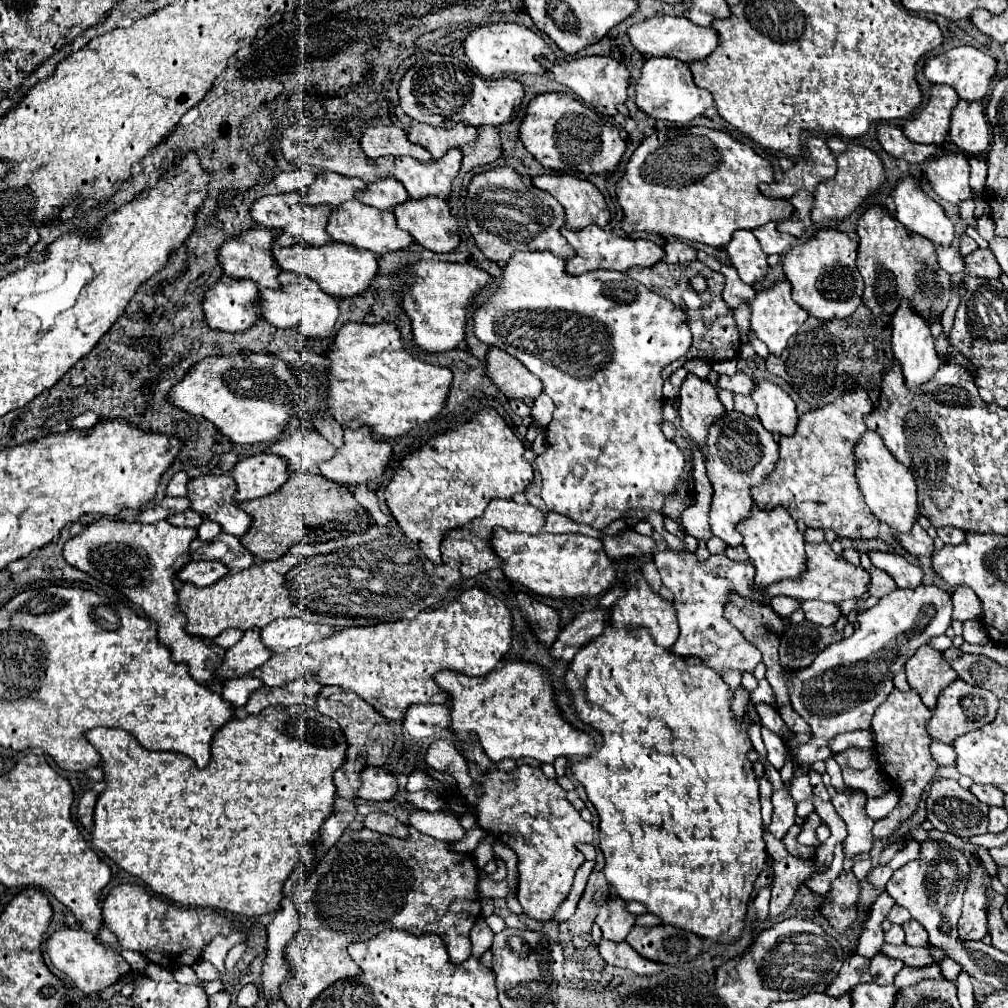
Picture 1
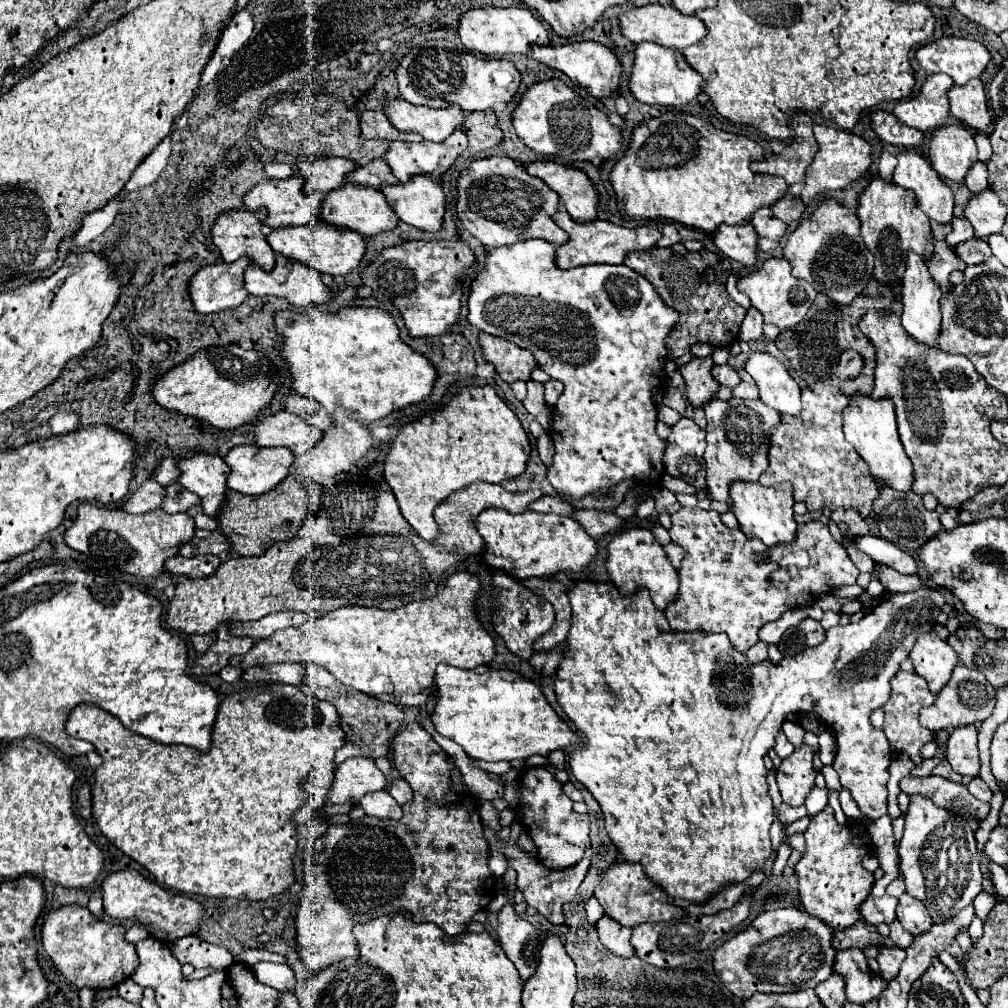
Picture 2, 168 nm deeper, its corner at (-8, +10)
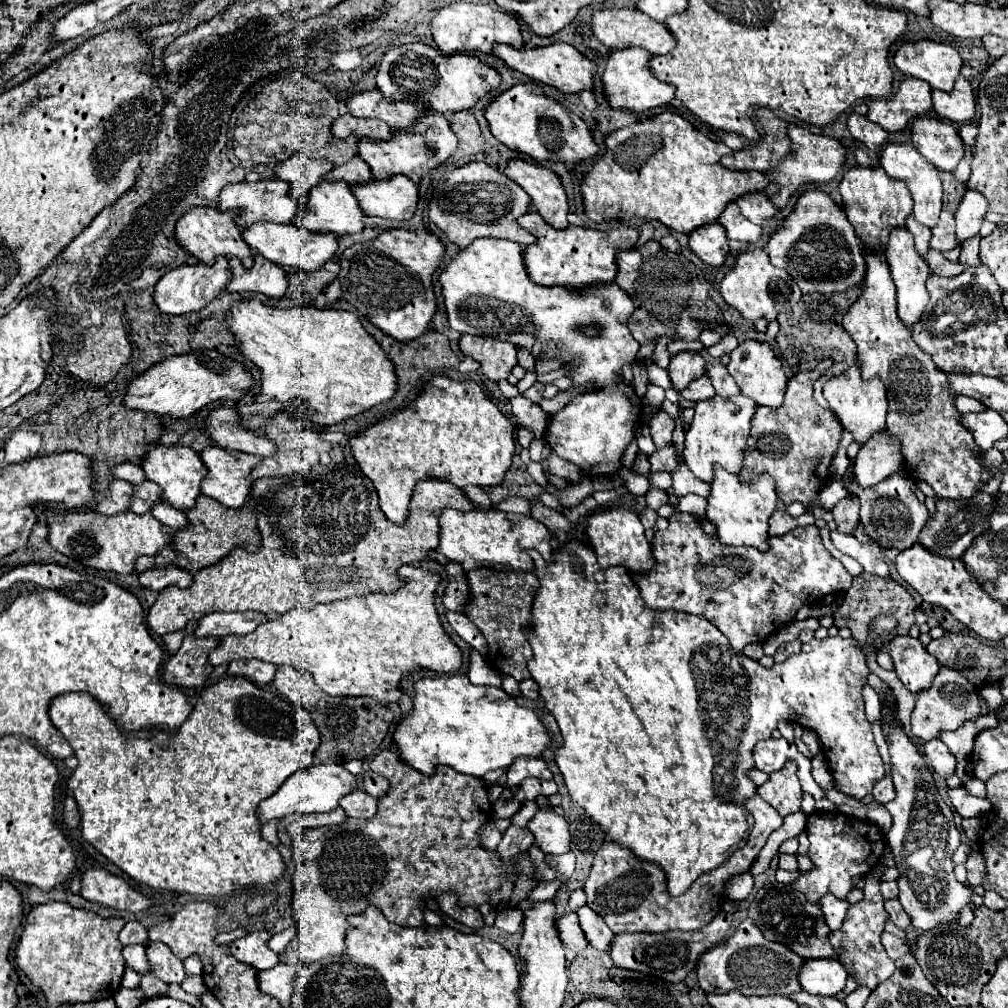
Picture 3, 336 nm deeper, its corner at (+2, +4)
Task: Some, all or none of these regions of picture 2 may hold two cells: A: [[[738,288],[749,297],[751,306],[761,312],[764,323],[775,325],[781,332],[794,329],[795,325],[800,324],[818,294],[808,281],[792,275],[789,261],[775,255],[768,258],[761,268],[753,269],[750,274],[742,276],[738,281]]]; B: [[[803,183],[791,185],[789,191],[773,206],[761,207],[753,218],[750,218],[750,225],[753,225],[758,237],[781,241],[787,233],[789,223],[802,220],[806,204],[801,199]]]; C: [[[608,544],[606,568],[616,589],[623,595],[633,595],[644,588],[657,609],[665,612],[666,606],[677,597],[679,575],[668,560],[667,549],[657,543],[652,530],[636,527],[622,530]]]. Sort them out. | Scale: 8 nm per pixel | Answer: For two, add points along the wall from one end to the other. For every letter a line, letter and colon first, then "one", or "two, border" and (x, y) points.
A: one
B: two, border (770, 207), (773, 214), (787, 224)
C: one

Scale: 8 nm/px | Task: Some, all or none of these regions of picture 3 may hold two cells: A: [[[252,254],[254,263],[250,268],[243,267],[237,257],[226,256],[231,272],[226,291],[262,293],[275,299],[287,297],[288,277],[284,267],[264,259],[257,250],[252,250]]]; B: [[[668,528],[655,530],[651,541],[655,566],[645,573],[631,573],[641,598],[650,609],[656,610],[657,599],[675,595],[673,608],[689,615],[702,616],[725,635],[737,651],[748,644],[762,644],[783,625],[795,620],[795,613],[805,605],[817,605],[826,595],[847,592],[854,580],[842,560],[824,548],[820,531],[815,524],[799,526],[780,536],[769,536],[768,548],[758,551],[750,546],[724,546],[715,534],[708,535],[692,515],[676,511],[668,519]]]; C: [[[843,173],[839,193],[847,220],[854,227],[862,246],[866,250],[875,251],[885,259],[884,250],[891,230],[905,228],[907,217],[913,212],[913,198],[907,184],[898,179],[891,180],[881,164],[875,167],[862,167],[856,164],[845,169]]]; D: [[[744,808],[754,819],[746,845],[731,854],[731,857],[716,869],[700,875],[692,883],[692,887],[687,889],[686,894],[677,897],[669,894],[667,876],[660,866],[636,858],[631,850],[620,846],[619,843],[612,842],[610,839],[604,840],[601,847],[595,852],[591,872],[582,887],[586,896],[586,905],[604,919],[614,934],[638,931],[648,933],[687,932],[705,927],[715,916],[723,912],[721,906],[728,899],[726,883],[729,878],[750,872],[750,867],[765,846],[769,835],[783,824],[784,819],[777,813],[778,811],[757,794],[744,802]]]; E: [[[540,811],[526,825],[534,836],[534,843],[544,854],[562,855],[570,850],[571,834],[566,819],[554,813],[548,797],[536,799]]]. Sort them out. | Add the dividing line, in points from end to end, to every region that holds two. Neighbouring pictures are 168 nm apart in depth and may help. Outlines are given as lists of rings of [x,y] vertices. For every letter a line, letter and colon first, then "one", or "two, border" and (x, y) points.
A: one
B: one
C: one
D: one
E: one

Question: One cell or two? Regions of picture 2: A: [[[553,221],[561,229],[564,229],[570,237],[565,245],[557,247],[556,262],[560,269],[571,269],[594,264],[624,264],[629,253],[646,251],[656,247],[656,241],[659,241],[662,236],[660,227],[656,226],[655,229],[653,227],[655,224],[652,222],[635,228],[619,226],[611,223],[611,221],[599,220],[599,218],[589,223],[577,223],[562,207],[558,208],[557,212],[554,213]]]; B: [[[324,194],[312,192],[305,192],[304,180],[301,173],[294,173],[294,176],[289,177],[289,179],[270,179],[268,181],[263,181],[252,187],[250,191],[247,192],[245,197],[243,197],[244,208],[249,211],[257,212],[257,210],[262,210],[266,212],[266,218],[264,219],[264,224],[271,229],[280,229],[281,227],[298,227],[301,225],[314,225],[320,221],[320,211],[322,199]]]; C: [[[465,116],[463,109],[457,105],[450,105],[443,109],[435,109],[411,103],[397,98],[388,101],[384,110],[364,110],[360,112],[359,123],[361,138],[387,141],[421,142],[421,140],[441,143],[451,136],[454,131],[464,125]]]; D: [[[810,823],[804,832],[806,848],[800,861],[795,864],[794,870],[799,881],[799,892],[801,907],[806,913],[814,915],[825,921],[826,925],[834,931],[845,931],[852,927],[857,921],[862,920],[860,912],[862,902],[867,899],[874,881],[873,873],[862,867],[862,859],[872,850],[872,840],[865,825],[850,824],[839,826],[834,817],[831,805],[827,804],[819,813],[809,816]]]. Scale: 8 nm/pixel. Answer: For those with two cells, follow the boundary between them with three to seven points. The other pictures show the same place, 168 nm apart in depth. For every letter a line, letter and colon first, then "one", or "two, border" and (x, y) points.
A: one
B: one
C: two, border (384, 110), (383, 112), (390, 121), (401, 131), (416, 132), (424, 139)
D: one

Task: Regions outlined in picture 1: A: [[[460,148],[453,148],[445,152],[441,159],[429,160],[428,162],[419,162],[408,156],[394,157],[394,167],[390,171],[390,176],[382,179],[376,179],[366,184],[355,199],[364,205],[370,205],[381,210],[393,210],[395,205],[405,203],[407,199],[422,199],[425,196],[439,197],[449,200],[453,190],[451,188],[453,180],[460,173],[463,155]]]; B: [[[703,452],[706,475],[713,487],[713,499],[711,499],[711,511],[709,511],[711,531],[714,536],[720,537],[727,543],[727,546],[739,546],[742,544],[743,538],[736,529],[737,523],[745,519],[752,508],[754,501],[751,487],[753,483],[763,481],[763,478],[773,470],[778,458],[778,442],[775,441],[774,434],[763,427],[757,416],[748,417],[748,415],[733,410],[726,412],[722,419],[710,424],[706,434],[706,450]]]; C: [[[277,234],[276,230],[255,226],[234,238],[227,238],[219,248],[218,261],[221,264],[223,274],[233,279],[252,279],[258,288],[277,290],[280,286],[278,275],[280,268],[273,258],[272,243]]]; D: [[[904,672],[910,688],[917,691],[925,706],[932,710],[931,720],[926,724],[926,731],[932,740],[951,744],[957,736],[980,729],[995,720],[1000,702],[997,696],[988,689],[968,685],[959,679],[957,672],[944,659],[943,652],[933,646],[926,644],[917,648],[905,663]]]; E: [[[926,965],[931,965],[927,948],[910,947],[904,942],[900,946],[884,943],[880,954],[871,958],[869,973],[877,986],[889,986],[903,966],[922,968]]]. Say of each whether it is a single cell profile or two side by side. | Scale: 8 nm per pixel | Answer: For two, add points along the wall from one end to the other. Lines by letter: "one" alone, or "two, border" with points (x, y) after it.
A: two, border (390, 176), (401, 184), (410, 197)
B: one
C: one
D: two, border (958, 678), (950, 682), (938, 694), (932, 709)
E: two, border (880, 954), (896, 958), (904, 965)

